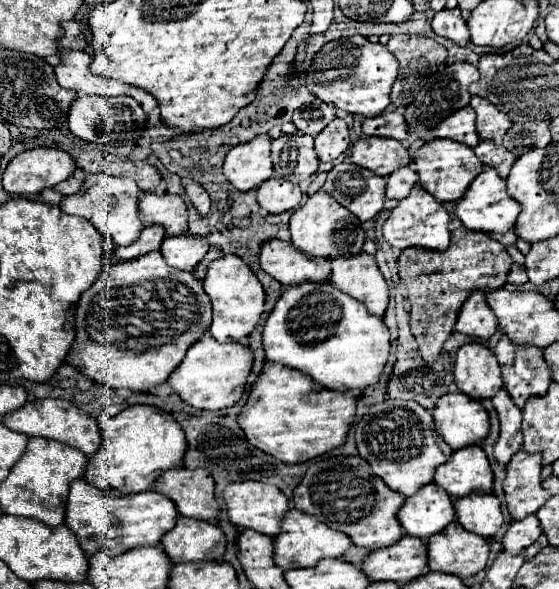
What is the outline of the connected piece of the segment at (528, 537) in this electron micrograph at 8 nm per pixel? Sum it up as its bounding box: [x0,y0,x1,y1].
[502,514,542,554]

